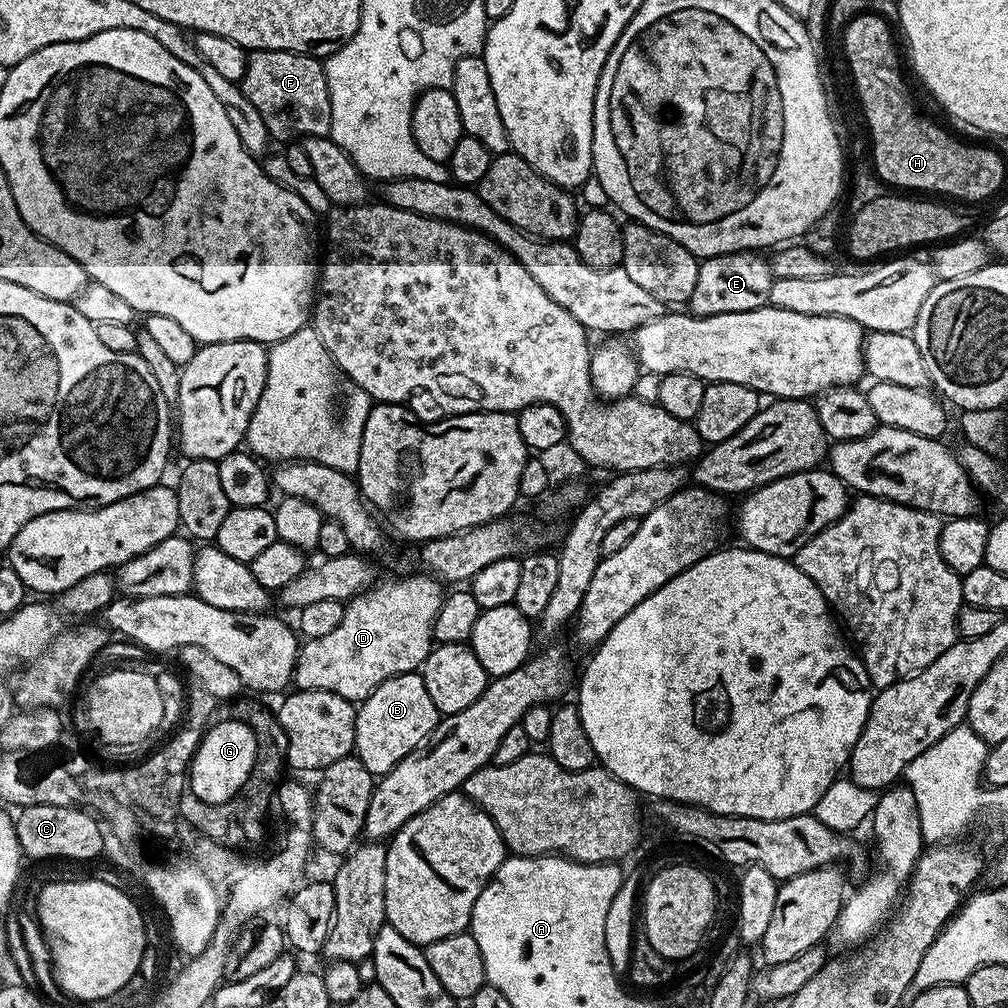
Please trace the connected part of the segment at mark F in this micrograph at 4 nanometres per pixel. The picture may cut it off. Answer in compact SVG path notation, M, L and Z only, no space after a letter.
M258 48L249 51L246 74L240 80L239 86L246 94L246 98L250 98L250 103L258 109L258 114L262 114L262 119L266 122L268 135L273 141L284 140L283 142L292 142L297 138L303 138L305 136L326 136L332 131L332 111L330 110L330 90L328 89L328 79L324 73L323 63L321 63L319 59L316 61L314 57L315 55L312 54L287 52L286 50L262 50L261 48Z

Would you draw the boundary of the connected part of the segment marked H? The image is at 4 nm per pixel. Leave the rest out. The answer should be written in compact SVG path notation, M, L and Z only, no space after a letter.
M862 12L860 15L850 21L850 23L843 25L842 32L844 32L844 56L848 59L848 68L852 71L852 80L856 83L856 96L860 99L860 104L864 107L864 120L868 123L868 132L872 135L872 153L870 159L872 167L875 168L881 180L885 185L894 187L896 190L912 190L908 188L917 188L917 193L920 194L936 194L932 192L941 192L944 196L957 196L960 200L984 200L987 196L992 196L1004 184L1004 160L992 148L983 148L980 144L967 144L964 140L959 140L956 136L951 136L944 128L939 128L932 120L927 120L926 117L920 116L920 112L916 109L916 104L912 101L912 96L908 93L908 88L904 85L904 80L896 71L899 70L900 64L896 61L896 44L892 41L892 28L887 19L883 16L876 15L875 12Z

